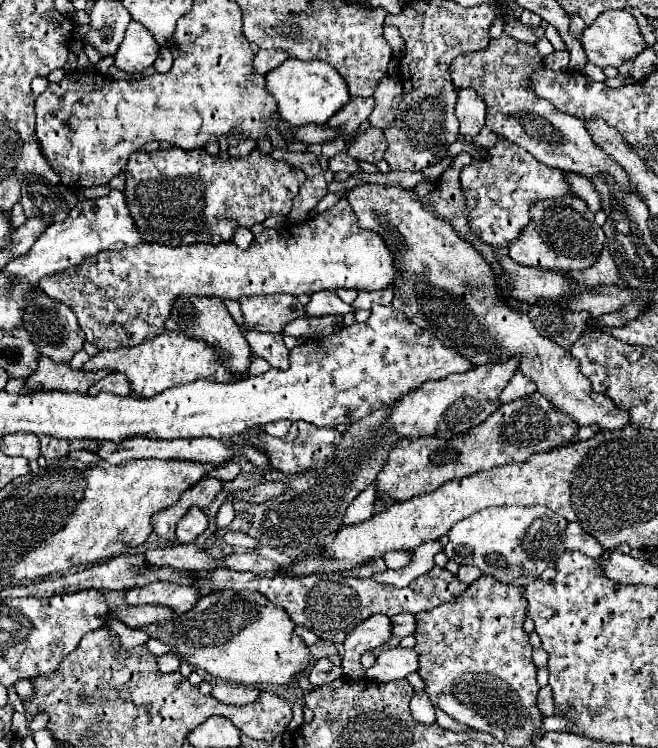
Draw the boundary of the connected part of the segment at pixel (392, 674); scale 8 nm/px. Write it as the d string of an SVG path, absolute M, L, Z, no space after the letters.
M396 648L376 654L374 666L366 670L366 678L372 682L394 682L406 678L418 670L418 658L414 648Z

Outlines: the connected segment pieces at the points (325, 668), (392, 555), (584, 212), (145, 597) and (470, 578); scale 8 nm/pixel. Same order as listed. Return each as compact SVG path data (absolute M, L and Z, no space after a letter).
M320 658L312 664L312 670L310 670L310 684L312 686L322 686L326 682L332 682L332 680L338 680L342 678L342 668L340 666L334 666L328 658Z
M396 551L387 553L383 560L388 569L398 570L410 564L412 557L412 552Z
M554 198L538 200L530 208L530 224L522 230L520 238L510 244L510 258L522 266L534 266L556 272L576 272L592 266L602 254L604 232L594 222L594 214L580 198Z
M152 582L140 590L126 590L124 600L128 606L162 604L174 608L178 614L184 614L196 604L198 590L194 586L180 586L172 582Z
M460 566L456 578L460 578L460 582L464 582L464 584L470 584L470 582L474 582L480 574L482 574L482 572L480 572L478 568L474 568L474 566Z

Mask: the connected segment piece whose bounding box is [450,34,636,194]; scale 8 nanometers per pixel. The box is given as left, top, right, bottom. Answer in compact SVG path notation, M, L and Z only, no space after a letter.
M506 34L496 40L490 40L490 46L480 52L468 52L452 60L450 76L456 88L474 88L478 96L488 106L486 128L498 136L504 136L510 142L526 148L538 162L560 168L566 172L574 172L590 178L592 174L612 174L620 190L628 190L628 194L636 194L636 186L628 182L628 174L592 142L584 120L574 118L570 114L558 112L548 100L538 98L528 88L528 76L534 74L542 66L542 58L534 44L518 42Z

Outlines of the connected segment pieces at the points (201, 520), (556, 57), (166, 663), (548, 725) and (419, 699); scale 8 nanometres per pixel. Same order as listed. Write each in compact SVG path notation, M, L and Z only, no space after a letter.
M192 506L182 518L180 518L180 522L178 522L178 526L176 526L176 538L178 538L178 542L194 542L200 534L204 534L204 530L208 528L208 518L206 518L206 514L200 510L200 508L196 508L196 506Z
M564 48L564 50L552 52L550 56L546 56L544 66L550 68L550 70L560 72L560 70L566 70L568 68L568 62L570 62L570 52L568 52L568 48Z
M168 652L168 654L164 654L164 656L158 656L156 662L158 662L158 670L164 672L164 674L176 672L176 670L180 668L180 658L176 658L174 652Z
M550 716L542 720L542 730L554 730L554 732L564 732L566 730L566 718L560 716Z
M414 692L410 700L410 712L420 724L436 724L436 712L430 698L424 692Z

